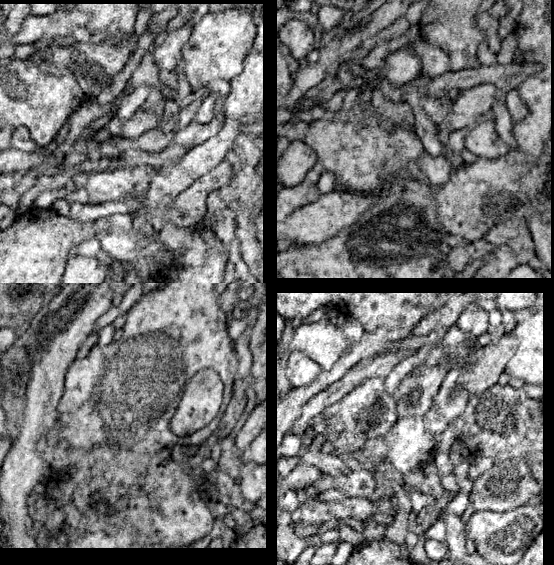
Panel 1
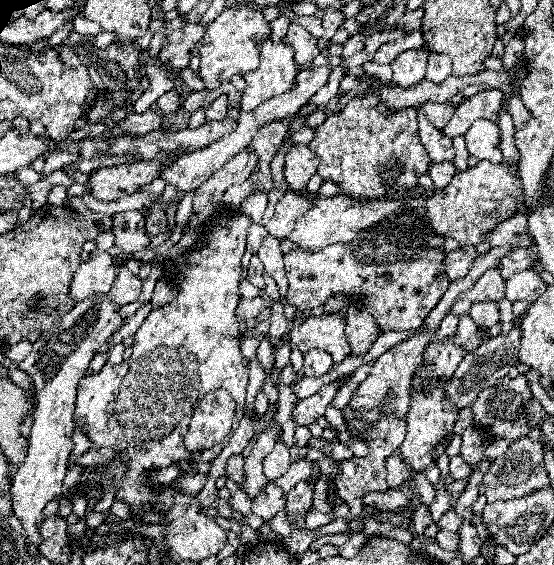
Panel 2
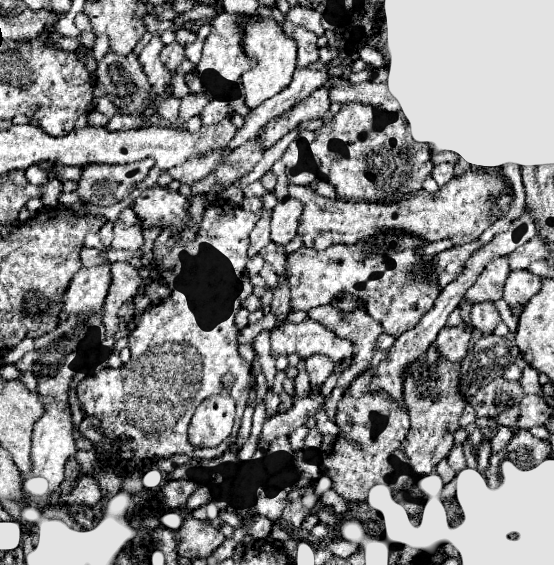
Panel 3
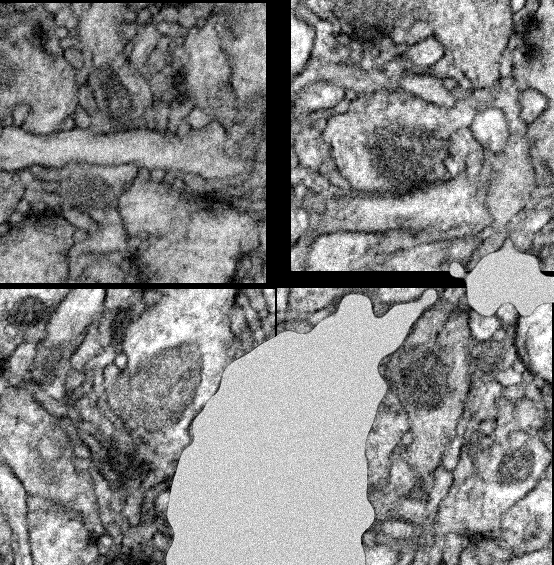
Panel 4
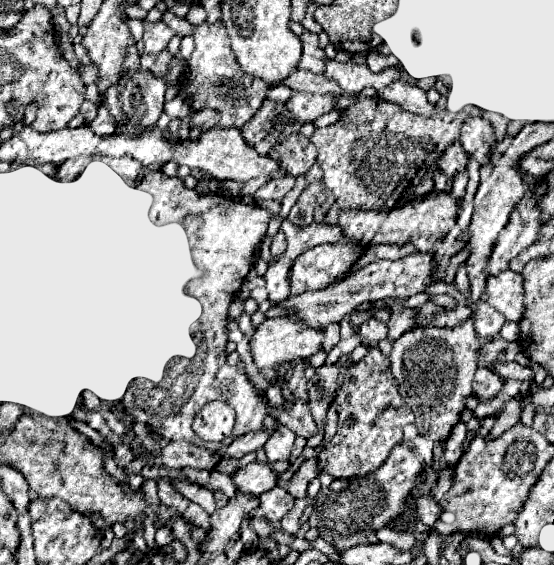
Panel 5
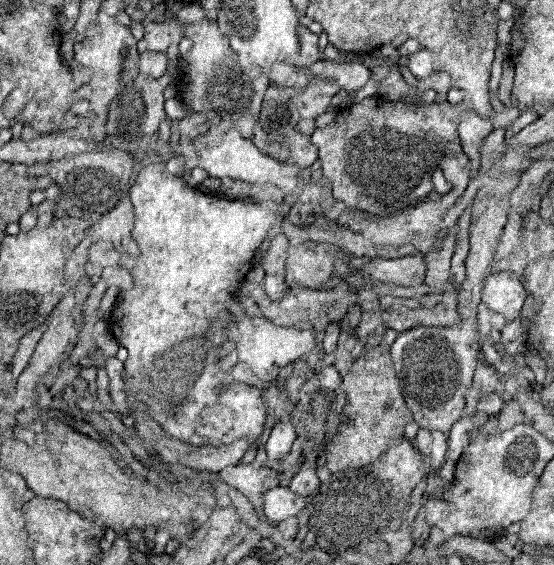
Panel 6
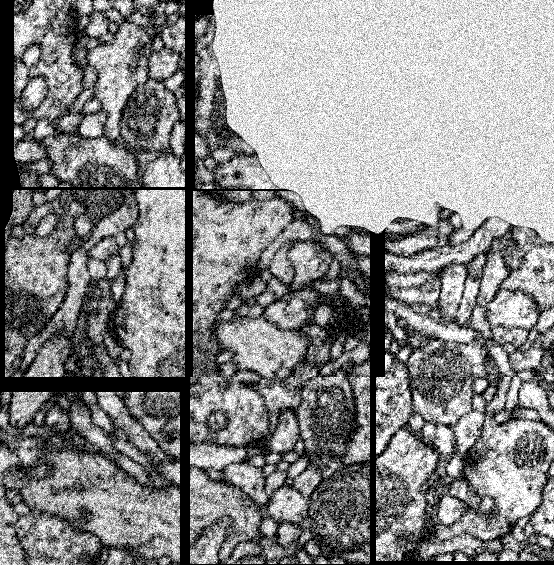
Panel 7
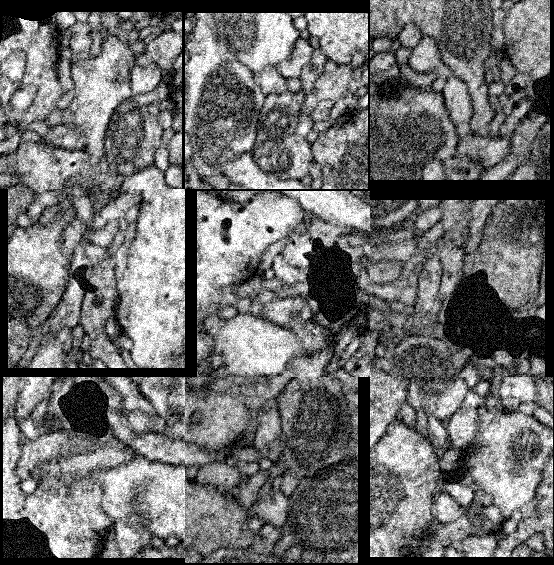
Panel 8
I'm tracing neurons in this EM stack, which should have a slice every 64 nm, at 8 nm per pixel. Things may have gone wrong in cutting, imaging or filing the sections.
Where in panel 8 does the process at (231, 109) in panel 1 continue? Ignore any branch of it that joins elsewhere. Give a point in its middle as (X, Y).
(250, 18)

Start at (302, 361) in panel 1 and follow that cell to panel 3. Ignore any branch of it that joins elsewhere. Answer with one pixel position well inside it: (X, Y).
(319, 368)

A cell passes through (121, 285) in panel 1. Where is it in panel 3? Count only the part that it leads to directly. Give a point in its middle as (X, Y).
(126, 281)

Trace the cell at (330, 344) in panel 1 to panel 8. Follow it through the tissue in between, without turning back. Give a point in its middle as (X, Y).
(253, 348)

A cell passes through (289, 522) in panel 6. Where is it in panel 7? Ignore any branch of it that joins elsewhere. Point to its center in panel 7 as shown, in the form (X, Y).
(287, 534)

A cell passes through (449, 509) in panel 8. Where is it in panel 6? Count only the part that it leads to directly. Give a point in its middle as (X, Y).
(436, 510)

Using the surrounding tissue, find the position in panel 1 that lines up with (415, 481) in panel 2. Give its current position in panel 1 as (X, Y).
(404, 491)

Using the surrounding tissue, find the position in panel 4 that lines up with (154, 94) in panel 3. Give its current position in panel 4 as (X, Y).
(143, 96)

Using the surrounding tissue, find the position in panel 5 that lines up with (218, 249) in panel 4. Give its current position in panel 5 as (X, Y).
(229, 247)

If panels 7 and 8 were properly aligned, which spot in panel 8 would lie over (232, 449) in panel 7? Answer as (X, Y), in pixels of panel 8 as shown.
(215, 448)

